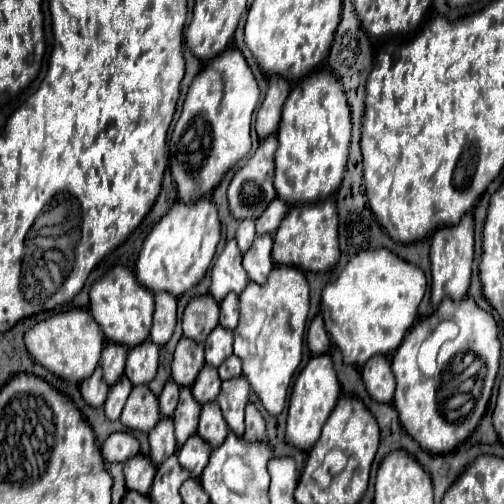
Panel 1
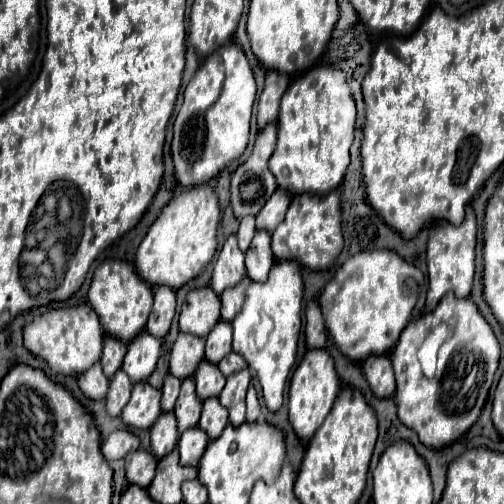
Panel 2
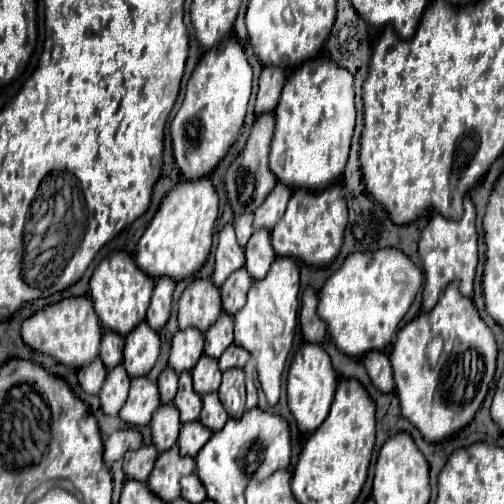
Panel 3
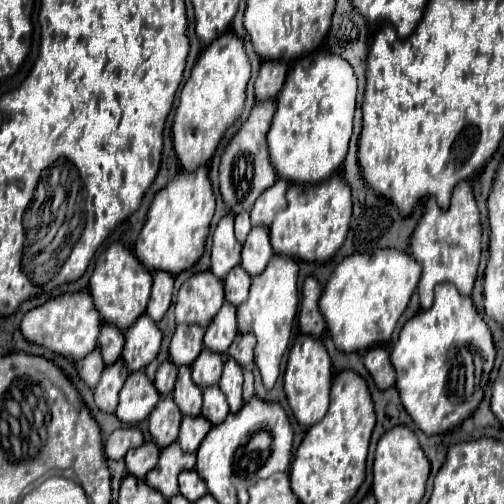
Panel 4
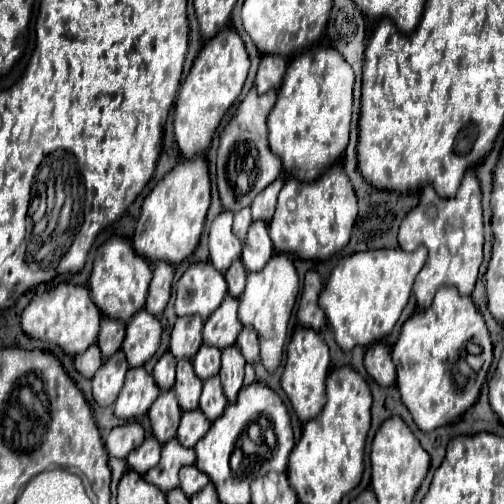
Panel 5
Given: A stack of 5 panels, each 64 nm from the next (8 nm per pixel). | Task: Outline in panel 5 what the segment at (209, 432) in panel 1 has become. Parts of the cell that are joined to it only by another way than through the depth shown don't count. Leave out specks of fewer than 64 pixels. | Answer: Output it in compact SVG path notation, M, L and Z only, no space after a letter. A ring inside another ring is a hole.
M212 376L212 378L204 380L204 390L200 396L200 410L204 412L204 416L208 420L216 420L224 412L226 404L228 404L228 400L224 396L220 376Z

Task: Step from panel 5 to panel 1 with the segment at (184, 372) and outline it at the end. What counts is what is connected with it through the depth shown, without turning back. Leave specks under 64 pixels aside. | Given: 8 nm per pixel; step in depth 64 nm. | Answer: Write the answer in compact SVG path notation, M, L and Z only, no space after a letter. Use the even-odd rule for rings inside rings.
M184 386L180 390L178 408L176 408L174 416L172 416L174 418L174 426L176 426L176 440L178 440L178 444L184 444L184 440L196 432L200 410L202 410L202 406L194 400L190 386Z

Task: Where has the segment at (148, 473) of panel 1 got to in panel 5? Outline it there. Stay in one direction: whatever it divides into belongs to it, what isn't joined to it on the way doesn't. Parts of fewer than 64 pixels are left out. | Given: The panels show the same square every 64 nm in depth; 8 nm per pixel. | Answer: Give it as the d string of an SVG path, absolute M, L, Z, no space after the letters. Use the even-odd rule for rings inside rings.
M150 436L150 438L146 438L146 440L140 444L140 448L136 448L136 450L132 450L132 452L128 454L126 462L130 464L132 470L136 470L136 472L140 472L140 474L146 474L148 468L152 468L152 466L158 464L158 460L160 460L160 450L162 450L162 444L160 444L154 436Z

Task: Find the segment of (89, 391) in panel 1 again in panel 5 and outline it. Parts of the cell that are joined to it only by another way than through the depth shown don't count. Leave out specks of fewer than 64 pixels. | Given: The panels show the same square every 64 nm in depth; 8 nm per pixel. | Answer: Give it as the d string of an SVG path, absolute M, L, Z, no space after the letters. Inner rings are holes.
M92 344L86 352L78 354L74 358L74 364L76 364L76 370L86 376L86 378L92 378L96 374L96 368L100 368L102 364L102 354L100 354L100 348L98 344Z

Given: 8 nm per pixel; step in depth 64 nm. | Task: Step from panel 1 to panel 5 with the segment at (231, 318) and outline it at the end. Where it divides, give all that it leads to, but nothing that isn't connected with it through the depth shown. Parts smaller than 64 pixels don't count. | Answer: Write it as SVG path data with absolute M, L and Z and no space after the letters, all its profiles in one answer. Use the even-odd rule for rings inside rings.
M236 260L226 272L224 272L224 278L226 278L226 284L228 284L228 294L232 296L240 296L244 292L244 284L246 284L246 268L244 268L244 262L242 260Z

